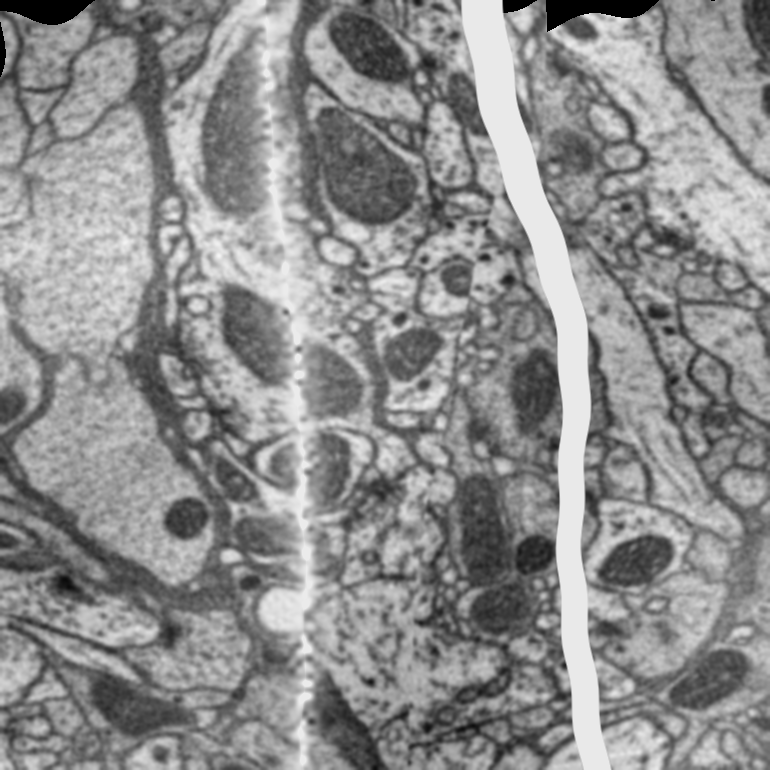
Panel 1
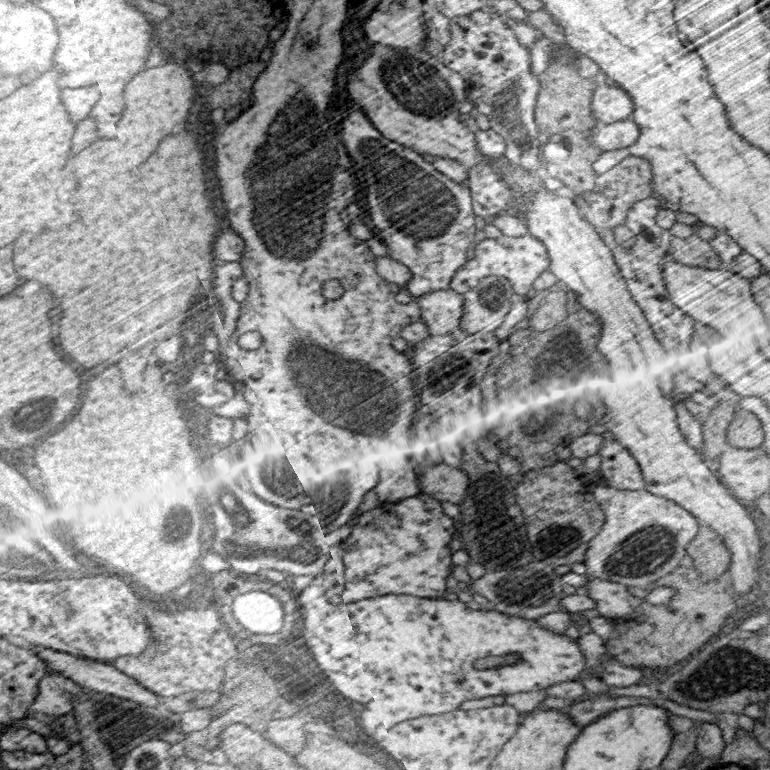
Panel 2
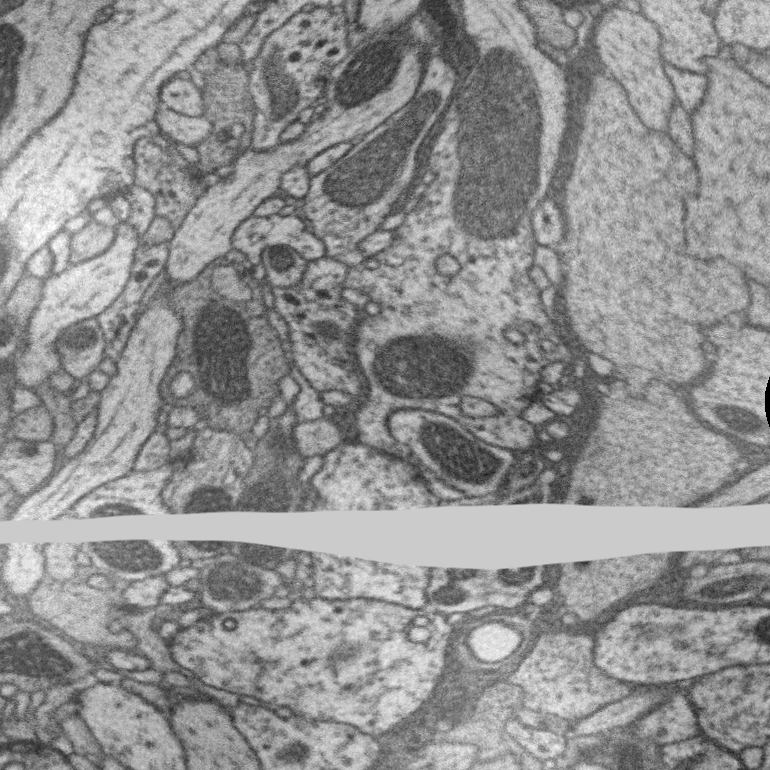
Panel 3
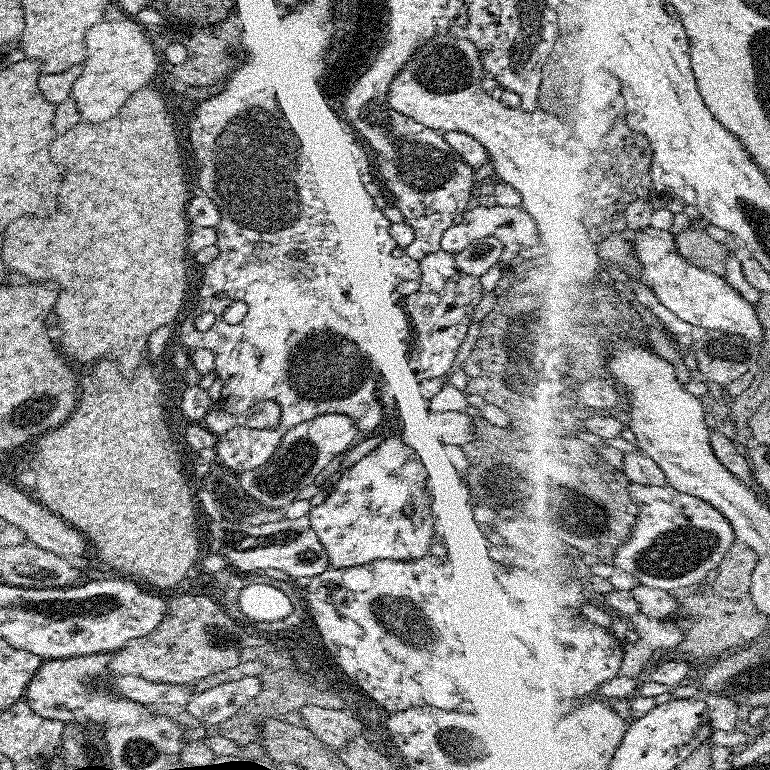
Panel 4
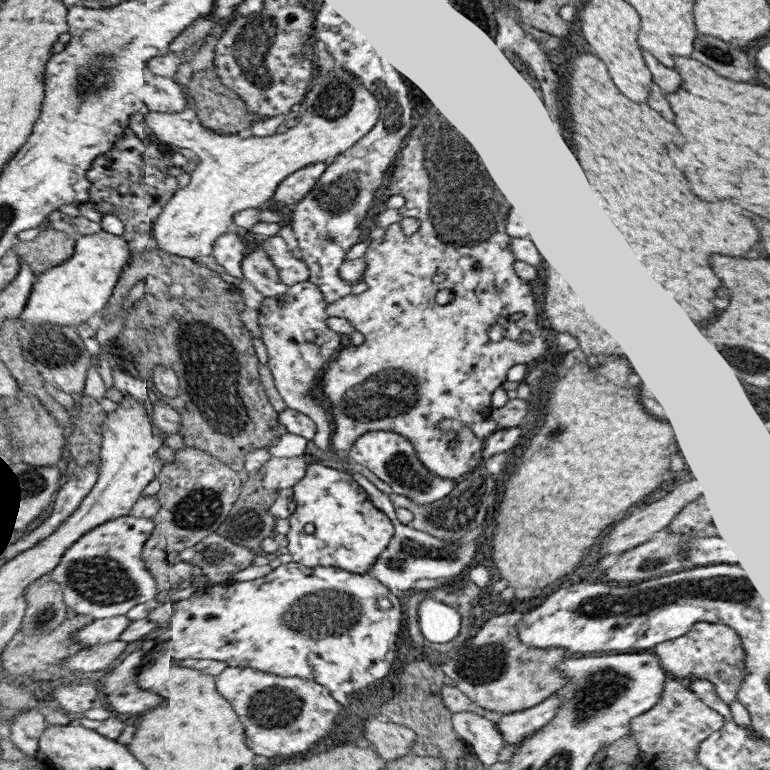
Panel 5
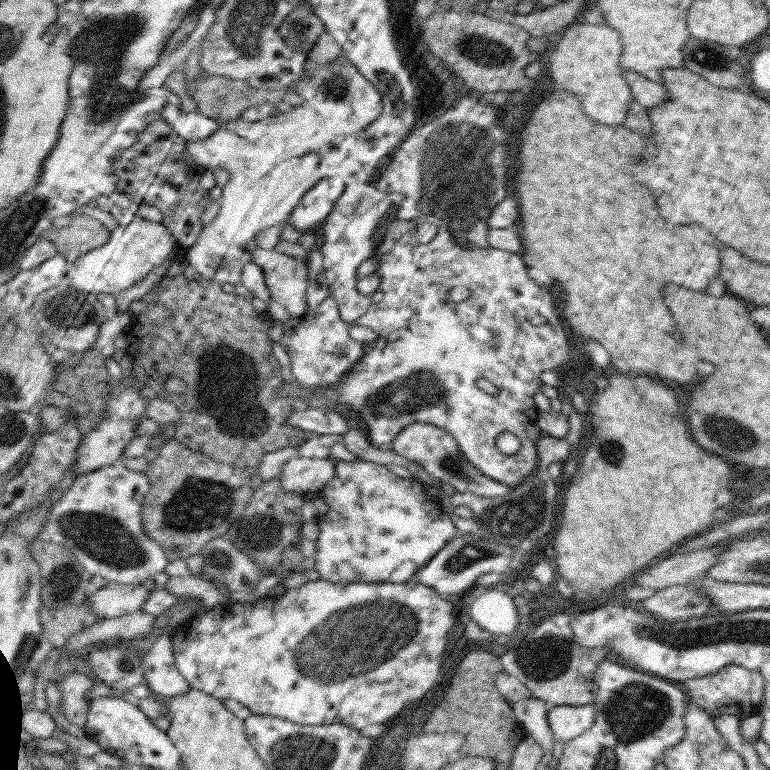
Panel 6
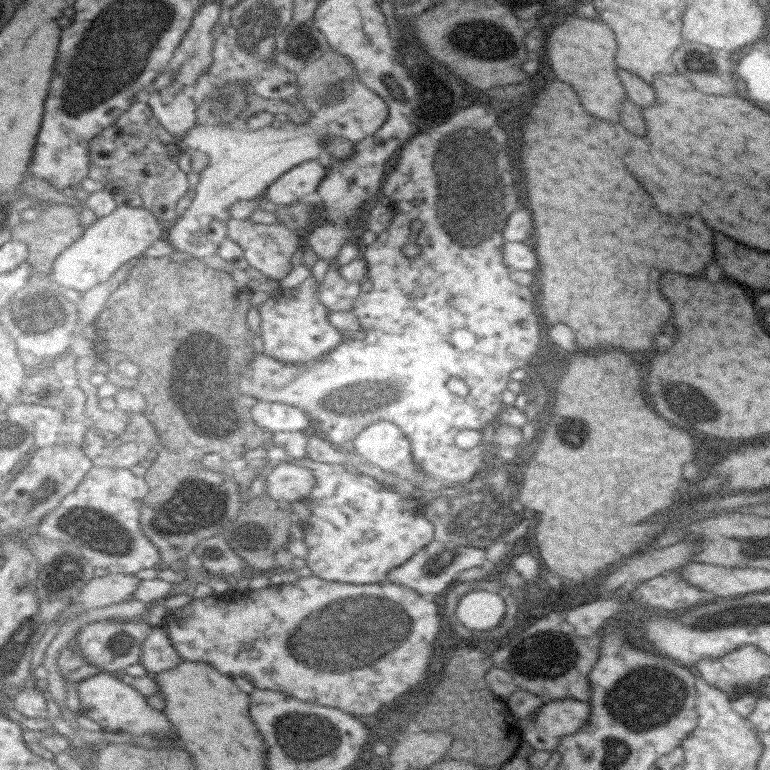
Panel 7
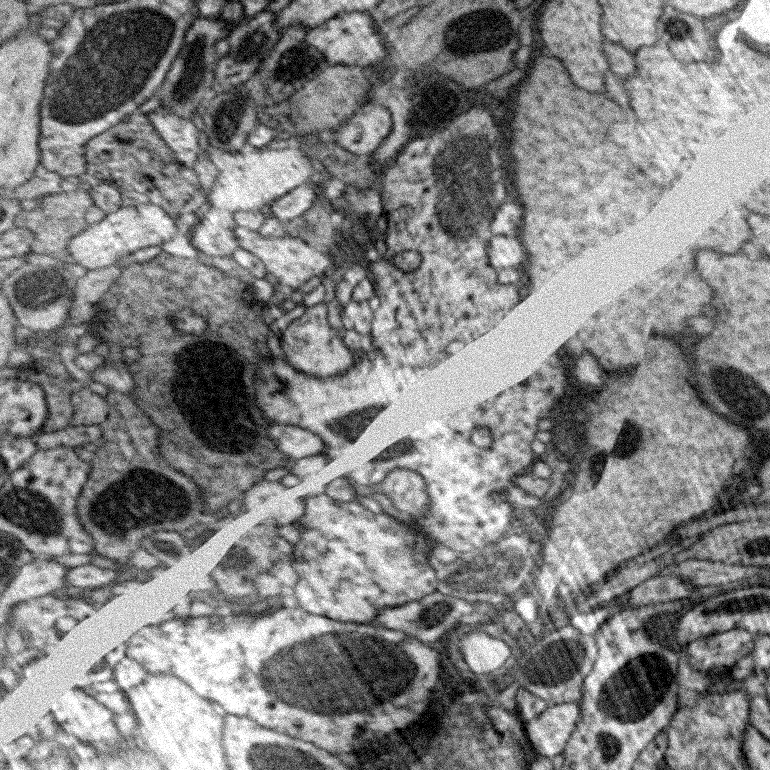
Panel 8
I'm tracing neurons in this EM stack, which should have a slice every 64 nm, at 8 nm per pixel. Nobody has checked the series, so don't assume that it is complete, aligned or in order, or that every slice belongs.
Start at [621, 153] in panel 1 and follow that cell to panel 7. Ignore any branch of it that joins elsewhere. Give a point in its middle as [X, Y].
[243, 164]

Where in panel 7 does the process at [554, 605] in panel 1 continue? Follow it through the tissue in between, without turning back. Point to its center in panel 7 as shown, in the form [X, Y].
[103, 591]

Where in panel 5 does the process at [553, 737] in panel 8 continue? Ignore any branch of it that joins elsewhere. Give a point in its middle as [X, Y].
[517, 727]

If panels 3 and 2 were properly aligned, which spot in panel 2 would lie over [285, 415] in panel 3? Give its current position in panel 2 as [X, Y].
[482, 463]

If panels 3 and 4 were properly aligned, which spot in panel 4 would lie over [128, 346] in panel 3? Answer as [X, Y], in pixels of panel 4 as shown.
[663, 361]

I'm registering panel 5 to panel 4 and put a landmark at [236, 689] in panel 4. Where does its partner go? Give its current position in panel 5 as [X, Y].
[473, 727]

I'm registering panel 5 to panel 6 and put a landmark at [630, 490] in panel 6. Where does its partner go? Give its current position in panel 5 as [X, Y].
[568, 466]

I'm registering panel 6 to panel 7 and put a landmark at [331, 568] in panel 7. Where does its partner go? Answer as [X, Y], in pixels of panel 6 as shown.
[339, 568]

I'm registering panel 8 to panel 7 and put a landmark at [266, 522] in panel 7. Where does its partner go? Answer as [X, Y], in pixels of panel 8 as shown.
[253, 545]

